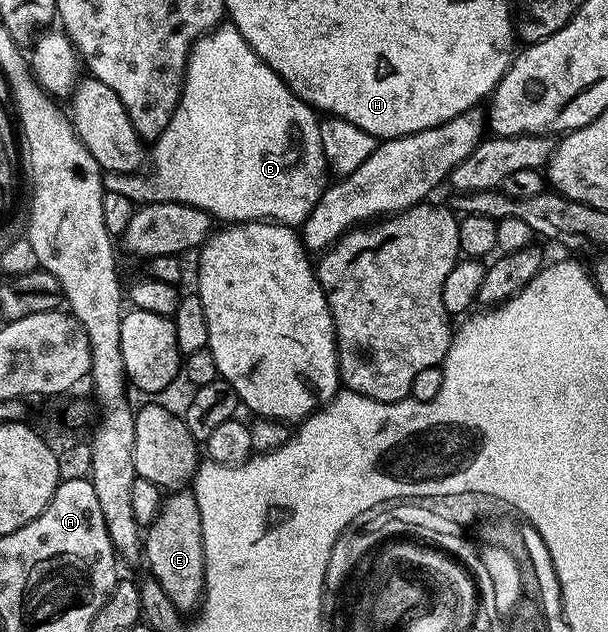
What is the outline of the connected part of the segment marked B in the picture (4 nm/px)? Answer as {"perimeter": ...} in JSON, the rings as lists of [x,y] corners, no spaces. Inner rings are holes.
{"perimeter":[[[224,23],[213,29],[211,33],[204,33],[193,43],[192,50],[188,53],[188,65],[184,68],[184,85],[180,88],[180,98],[176,104],[174,115],[170,119],[166,131],[162,131],[162,135],[156,138],[151,146],[150,169],[152,165],[152,174],[149,177],[139,177],[127,173],[104,173],[105,190],[118,191],[122,195],[129,197],[134,203],[177,201],[183,205],[193,205],[199,209],[208,210],[213,218],[220,220],[221,217],[224,220],[221,222],[224,223],[271,221],[293,227],[303,226],[304,220],[310,215],[310,211],[314,211],[314,207],[319,203],[320,198],[324,196],[325,188],[330,181],[330,170],[322,151],[321,118],[318,116],[317,110],[311,107],[301,107],[299,104],[294,103],[291,96],[284,95],[284,98],[280,98],[275,97],[272,93],[287,94],[286,83],[253,51],[250,43],[246,43],[246,39],[242,39],[242,35],[238,32],[235,25]],[[208,117],[236,117],[236,133],[228,133],[228,137],[232,137],[232,141],[228,141],[228,137],[224,137],[224,141],[216,141],[216,137],[220,137],[220,133],[208,133]],[[200,133],[208,133],[208,141],[200,141]],[[228,153],[232,153],[232,157],[236,157],[236,205],[232,205],[232,201],[228,201],[228,193],[232,193],[232,181],[228,181],[228,169],[232,169],[232,157],[228,157]]]}

